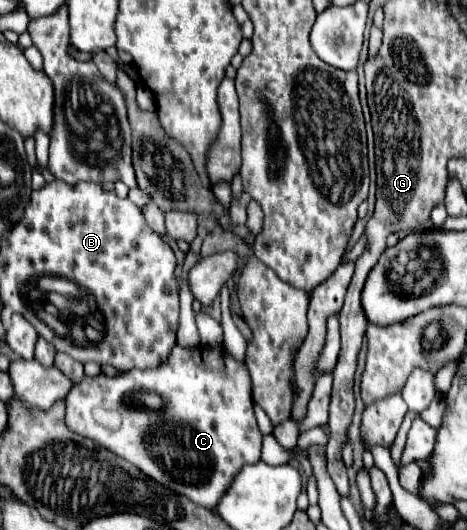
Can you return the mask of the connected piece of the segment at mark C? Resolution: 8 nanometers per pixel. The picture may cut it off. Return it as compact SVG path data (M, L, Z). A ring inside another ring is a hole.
M222 340L214 346L198 346L190 350L174 346L170 360L158 368L130 370L122 376L84 376L84 380L66 396L66 426L96 444L102 444L102 448L110 448L110 452L122 456L146 476L158 480L158 484L166 484L170 490L210 510L214 510L238 468L244 464L256 464L262 450L262 434L254 418L250 372L246 362L232 358ZM146 392L154 392L162 398L158 410L146 406Z

